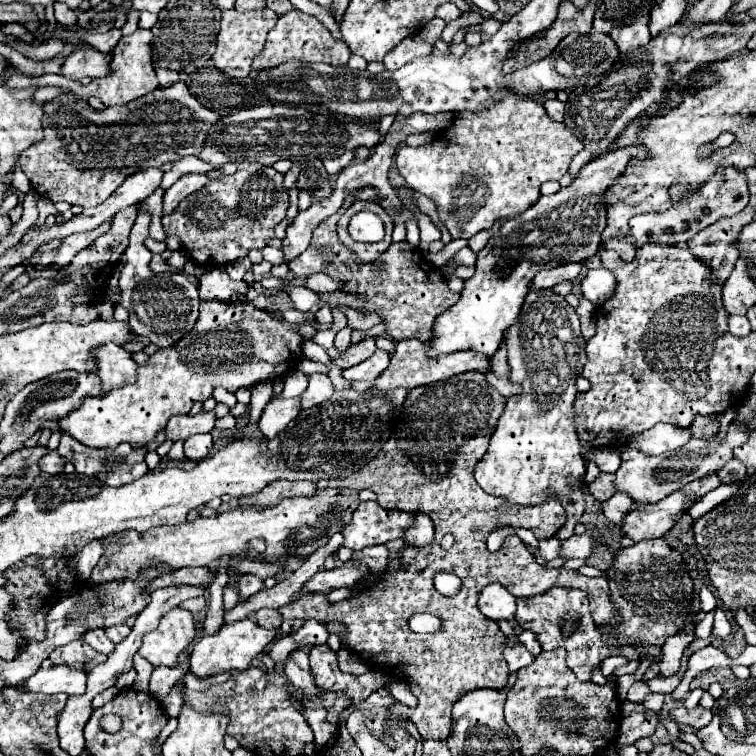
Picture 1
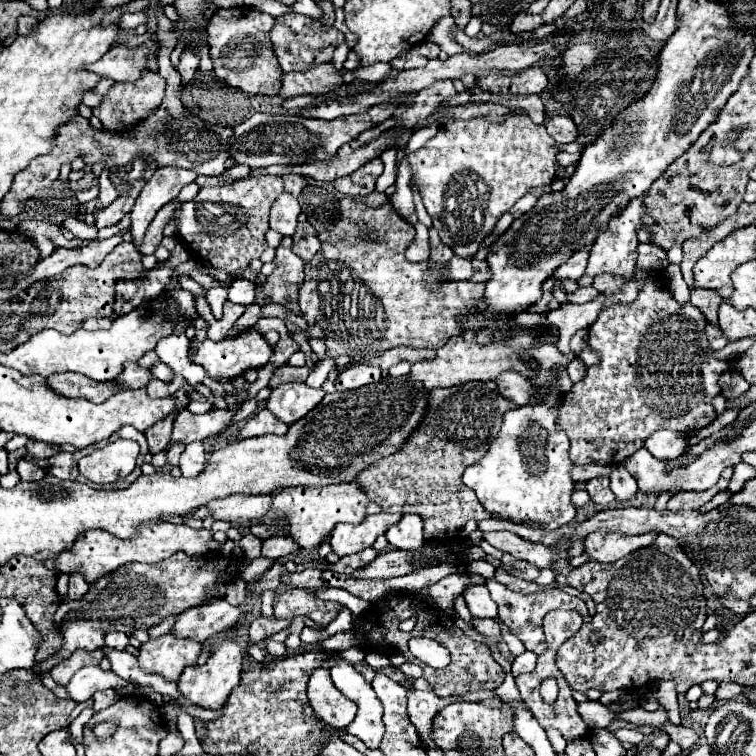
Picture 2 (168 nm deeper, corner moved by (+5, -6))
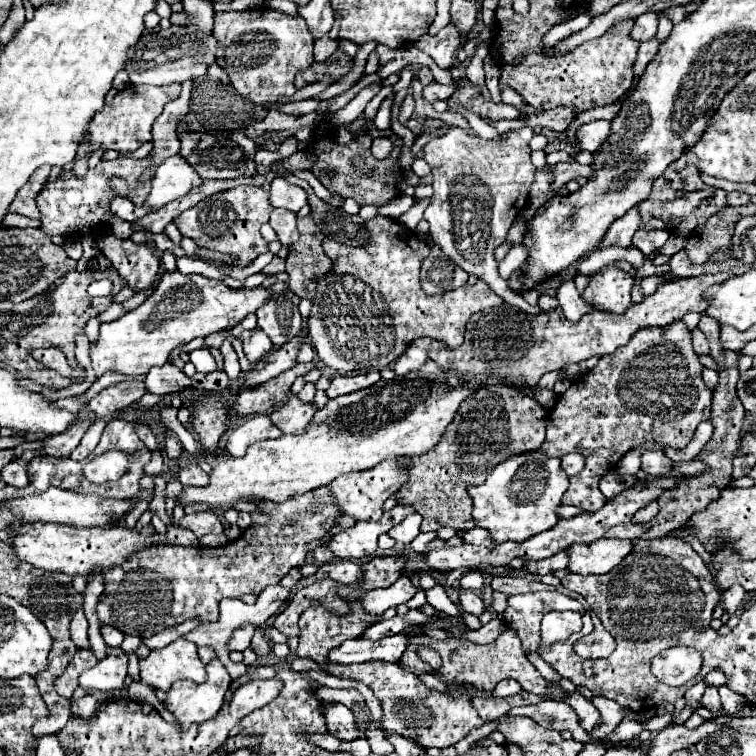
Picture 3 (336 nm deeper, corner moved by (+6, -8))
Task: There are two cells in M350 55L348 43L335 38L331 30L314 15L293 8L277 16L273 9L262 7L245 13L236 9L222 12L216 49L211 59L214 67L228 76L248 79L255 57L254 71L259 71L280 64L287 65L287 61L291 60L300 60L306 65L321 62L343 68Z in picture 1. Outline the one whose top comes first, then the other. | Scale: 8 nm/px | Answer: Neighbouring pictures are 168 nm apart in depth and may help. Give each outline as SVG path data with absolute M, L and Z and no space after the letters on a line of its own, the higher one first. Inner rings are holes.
M269 7L252 9L245 13L240 13L236 9L222 12L216 49L211 58L214 67L227 73L228 76L248 79L250 71L252 71L252 60L260 54L265 41L267 41L268 32L276 25L278 18L277 13Z
M293 8L279 15L276 25L268 32L267 41L254 61L254 71L280 66L280 64L287 65L287 61L291 60L300 60L306 65L321 62L343 68L348 63L350 55L348 43L335 38L331 30L319 19Z

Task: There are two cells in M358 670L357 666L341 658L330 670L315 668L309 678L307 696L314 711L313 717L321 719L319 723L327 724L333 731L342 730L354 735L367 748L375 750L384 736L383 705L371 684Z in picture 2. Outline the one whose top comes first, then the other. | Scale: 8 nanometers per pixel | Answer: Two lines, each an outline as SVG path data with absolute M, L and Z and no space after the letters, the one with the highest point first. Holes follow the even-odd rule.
M340 658L330 669L330 675L340 694L358 707L355 717L343 732L354 735L367 748L375 750L384 736L383 705L358 670L357 666Z
M315 668L307 685L307 696L313 717L321 719L332 730L345 730L356 715L358 707L354 701L340 694L332 681L330 670Z

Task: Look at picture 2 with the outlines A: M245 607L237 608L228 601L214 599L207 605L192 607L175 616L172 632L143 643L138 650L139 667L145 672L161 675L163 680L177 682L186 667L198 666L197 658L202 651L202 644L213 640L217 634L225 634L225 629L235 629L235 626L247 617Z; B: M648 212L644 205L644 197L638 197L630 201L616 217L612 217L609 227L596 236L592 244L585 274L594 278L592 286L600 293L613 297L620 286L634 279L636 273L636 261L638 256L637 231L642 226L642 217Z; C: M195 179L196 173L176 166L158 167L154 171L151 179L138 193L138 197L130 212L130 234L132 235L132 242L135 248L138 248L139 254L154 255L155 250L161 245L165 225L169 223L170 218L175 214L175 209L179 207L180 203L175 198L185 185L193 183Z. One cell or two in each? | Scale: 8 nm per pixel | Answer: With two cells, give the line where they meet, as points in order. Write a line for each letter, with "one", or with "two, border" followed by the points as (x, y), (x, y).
A: two, border (171, 634), (179, 637), (188, 637), (202, 643)
B: two, border (593, 277), (601, 273), (608, 273), (628, 280)
C: two, border (175, 201), (167, 202), (150, 220), (138, 248)

